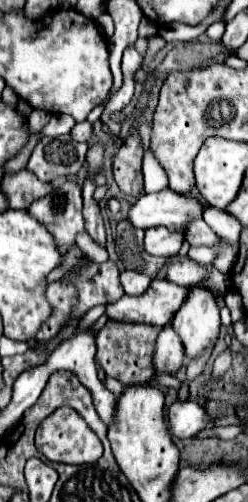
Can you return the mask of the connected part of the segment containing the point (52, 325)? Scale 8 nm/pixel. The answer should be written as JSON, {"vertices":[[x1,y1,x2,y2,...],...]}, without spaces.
{"vertices":[[63,280,49,284,45,296,47,296,53,312,51,312,49,320,45,322,45,326,39,328,33,342,43,342,43,340,49,340,49,338,55,338,59,334,67,314,71,312,75,300,77,300,77,292,75,292,73,284,67,284,67,282,63,284]]}

